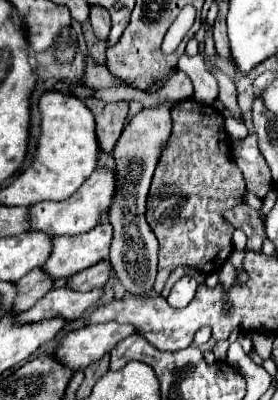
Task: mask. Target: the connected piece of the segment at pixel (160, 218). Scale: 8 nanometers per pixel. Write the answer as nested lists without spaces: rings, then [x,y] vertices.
[[[185,99],[173,105],[171,117],[173,117],[173,135],[153,175],[145,215],[151,231],[159,241],[161,259],[159,259],[159,273],[153,285],[157,293],[163,291],[167,277],[179,265],[189,265],[201,271],[203,275],[211,275],[229,259],[229,255],[233,253],[233,241],[231,241],[233,225],[223,217],[223,211],[243,203],[243,191],[245,191],[243,175],[231,157],[231,141],[223,129],[223,115],[215,111],[211,105],[203,105],[195,99]]]

